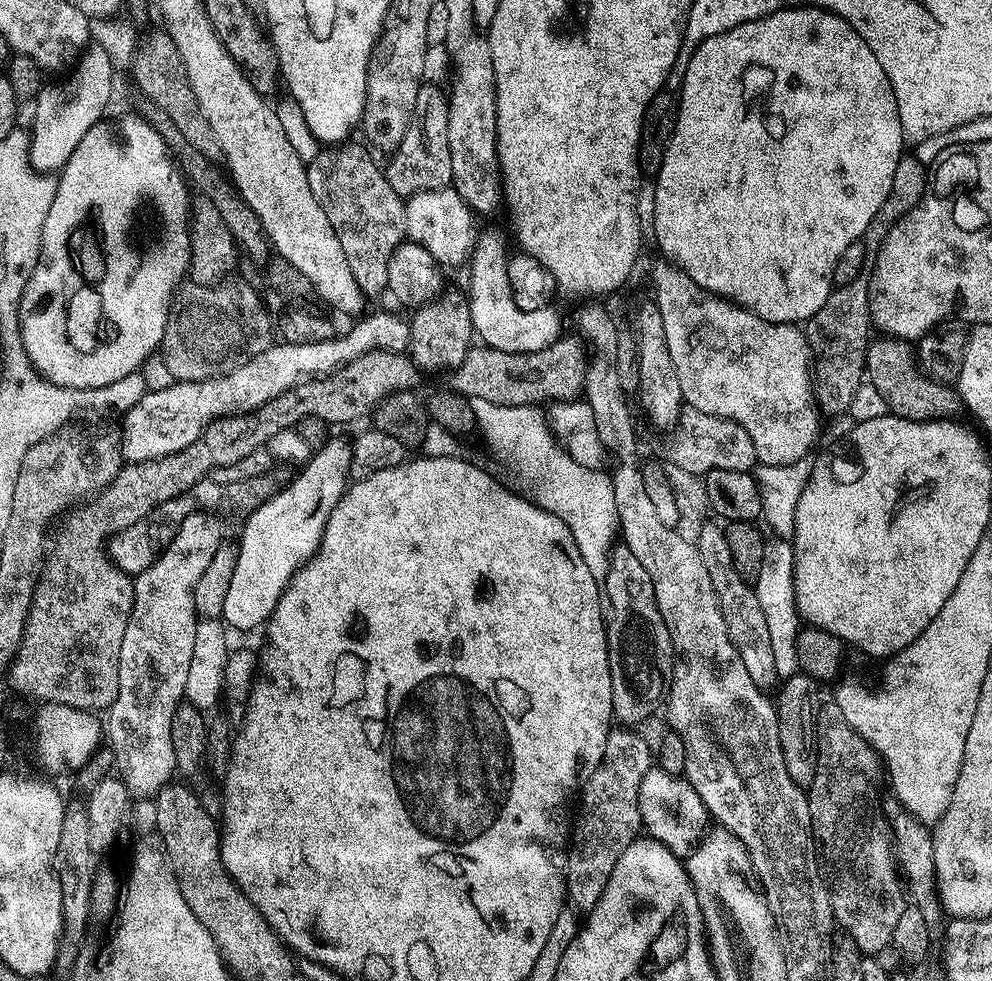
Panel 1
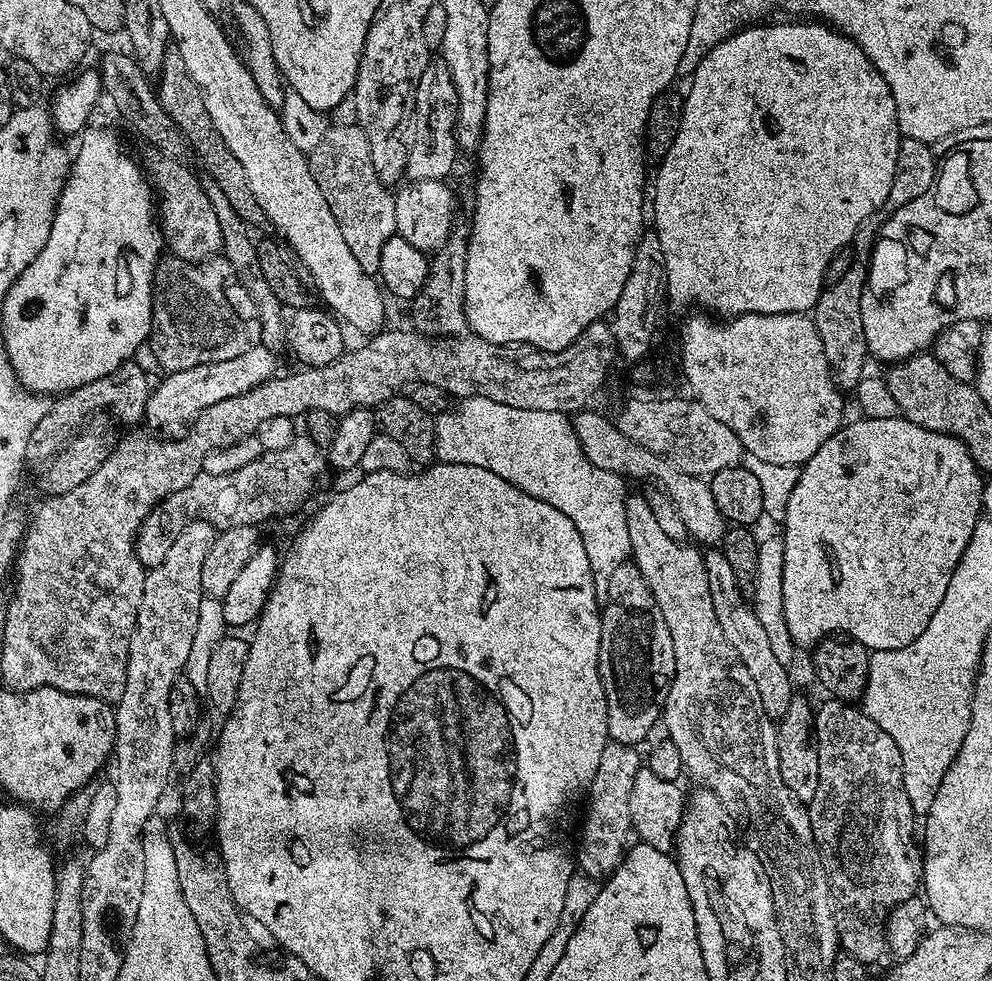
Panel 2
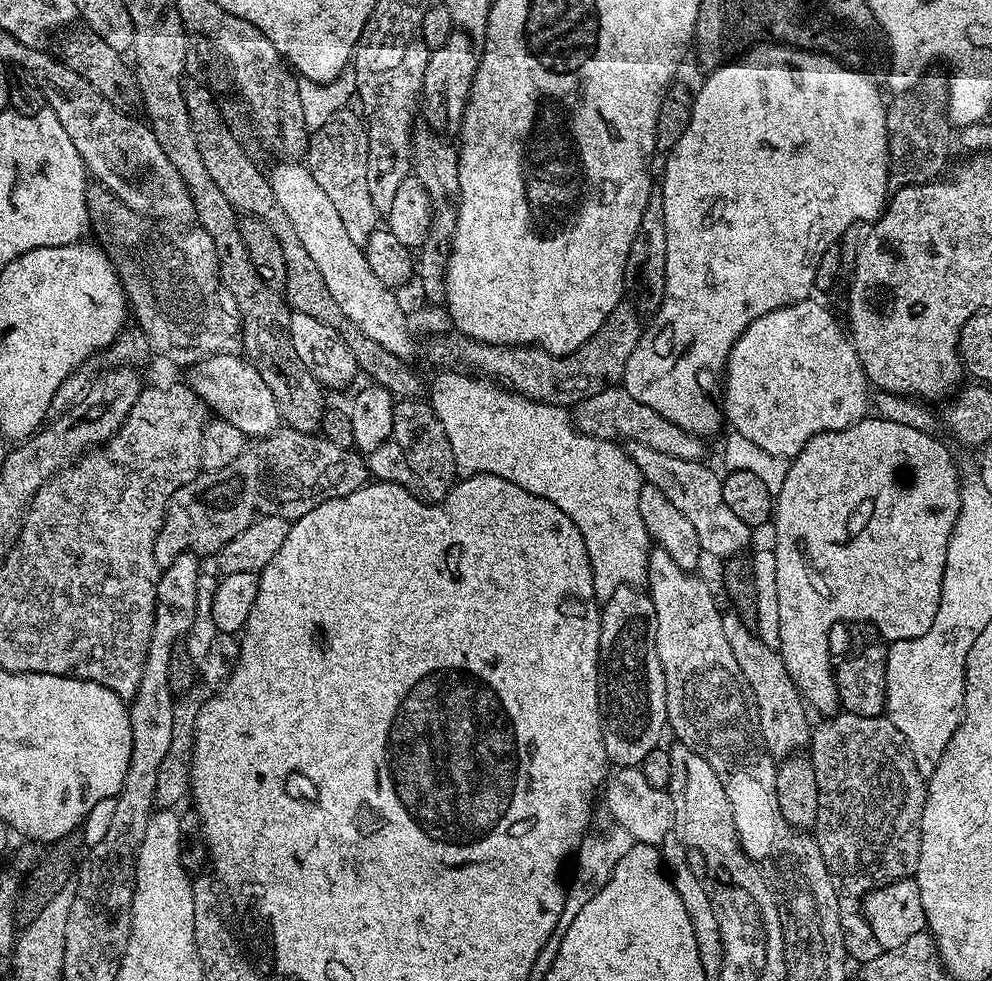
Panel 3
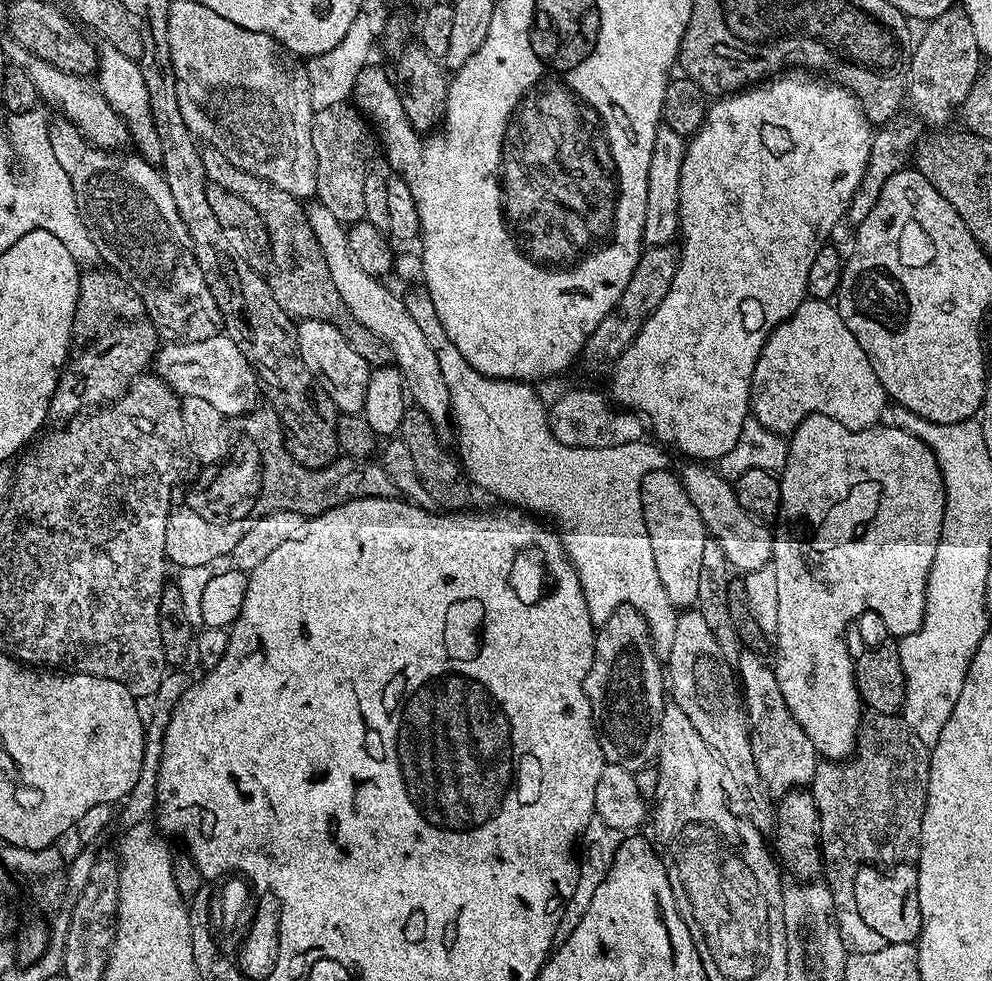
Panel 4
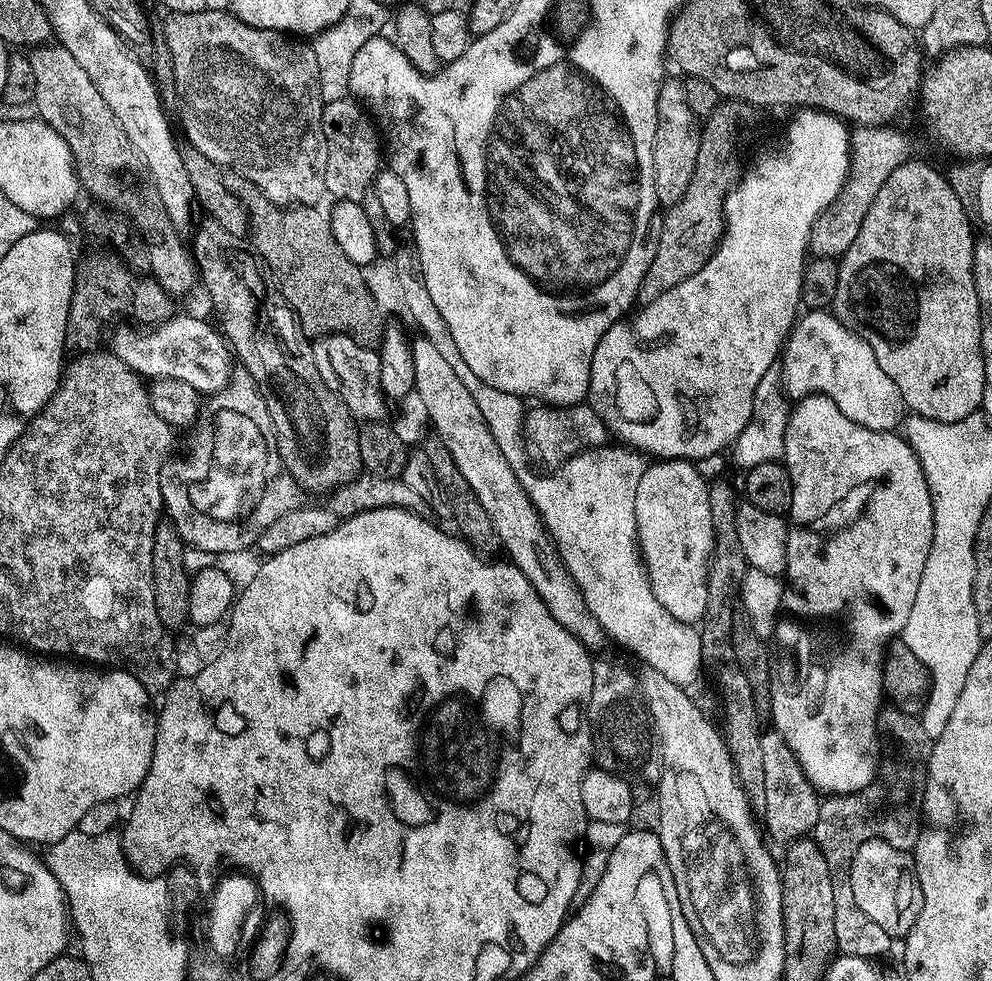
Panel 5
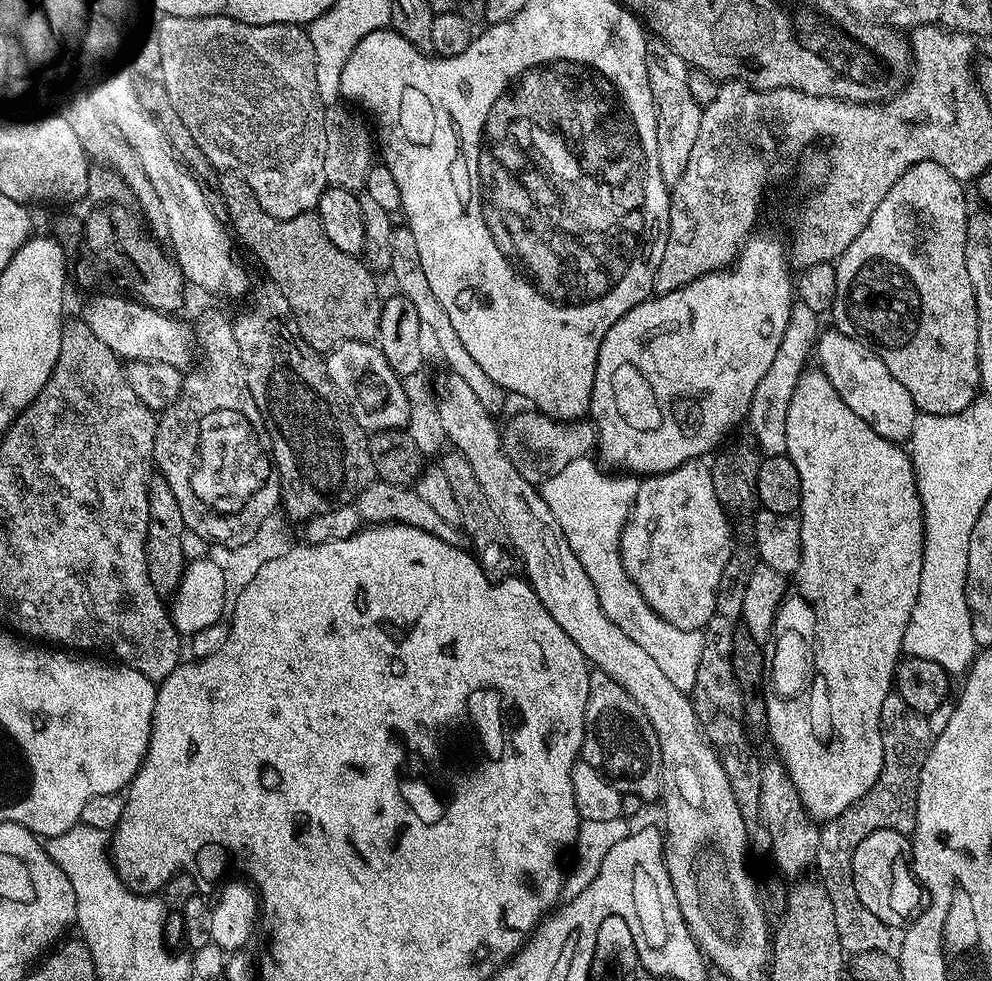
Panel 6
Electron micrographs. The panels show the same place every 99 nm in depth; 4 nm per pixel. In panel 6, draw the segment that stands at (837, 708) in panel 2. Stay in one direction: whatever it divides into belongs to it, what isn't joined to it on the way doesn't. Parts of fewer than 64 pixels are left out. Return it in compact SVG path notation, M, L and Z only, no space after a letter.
M895 694L888 695L882 702L880 733L884 761L874 786L870 786L868 793L858 798L858 802L842 810L820 828L818 846L814 849L814 868L820 871L818 879L824 885L826 894L830 894L830 906L834 906L838 942L844 947L845 953L852 956L863 952L888 952L894 936L894 929L882 922L882 918L874 918L874 914L870 914L870 910L866 910L866 906L862 906L858 899L852 873L854 850L858 850L858 842L862 842L862 838L874 830L889 828L905 834L912 833L918 810L918 782L934 739L927 715L915 712Z

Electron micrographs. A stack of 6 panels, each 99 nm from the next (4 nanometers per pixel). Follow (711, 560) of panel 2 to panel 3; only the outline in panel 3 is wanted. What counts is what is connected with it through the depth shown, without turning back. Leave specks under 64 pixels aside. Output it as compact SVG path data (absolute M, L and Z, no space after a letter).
M731 610L722 615L722 630L726 634L726 642L730 642L730 650L734 650L738 670L742 670L742 674L746 674L746 682L750 682L750 690L758 706L758 726L766 750L774 758L783 758L807 749L813 729L813 725L808 724L810 712L804 697L796 689L796 683L790 678L779 651L766 646L766 642L762 642L755 631L746 626L746 622L742 622L740 615Z

